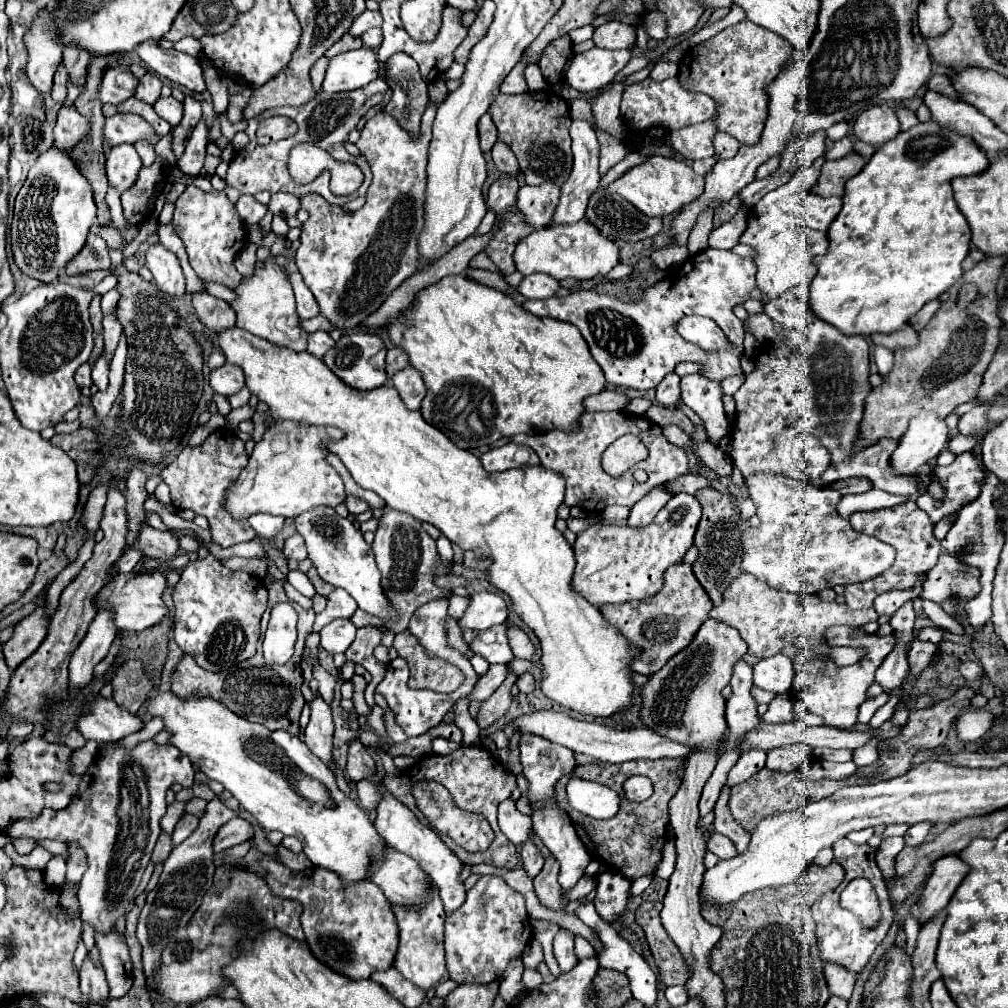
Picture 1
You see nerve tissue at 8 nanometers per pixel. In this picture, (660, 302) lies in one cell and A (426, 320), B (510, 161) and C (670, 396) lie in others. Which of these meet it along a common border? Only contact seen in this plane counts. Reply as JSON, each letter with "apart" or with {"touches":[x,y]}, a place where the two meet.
{"A":{"touches":[578,331]},"B":"apart","C":{"touches":[664,377]}}

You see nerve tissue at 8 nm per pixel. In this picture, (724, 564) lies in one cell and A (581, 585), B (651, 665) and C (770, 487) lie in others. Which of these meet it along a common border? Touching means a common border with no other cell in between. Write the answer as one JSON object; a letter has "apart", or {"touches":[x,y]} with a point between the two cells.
{"A":{"touches":[699,519]},"B":{"touches":[702,586]},"C":{"touches":[741,550]}}

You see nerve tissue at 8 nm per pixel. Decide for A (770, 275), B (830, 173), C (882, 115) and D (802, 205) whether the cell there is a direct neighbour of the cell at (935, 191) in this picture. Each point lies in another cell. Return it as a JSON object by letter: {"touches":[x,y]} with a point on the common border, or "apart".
{"A":{"touches":[820,256]},"B":{"touches":[852,177]},"C":{"touches":[888,140]},"D":{"touches":[837,215]}}

